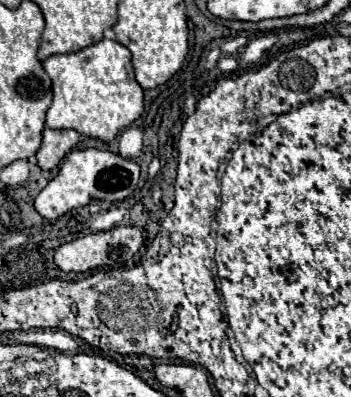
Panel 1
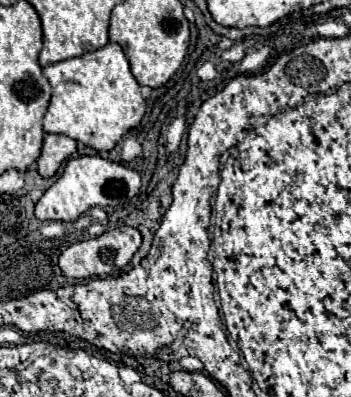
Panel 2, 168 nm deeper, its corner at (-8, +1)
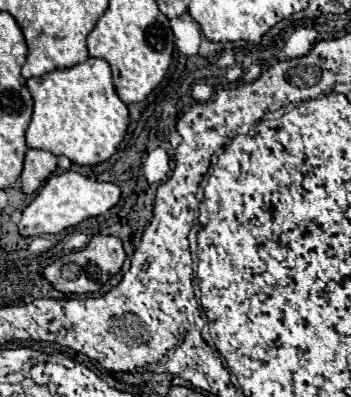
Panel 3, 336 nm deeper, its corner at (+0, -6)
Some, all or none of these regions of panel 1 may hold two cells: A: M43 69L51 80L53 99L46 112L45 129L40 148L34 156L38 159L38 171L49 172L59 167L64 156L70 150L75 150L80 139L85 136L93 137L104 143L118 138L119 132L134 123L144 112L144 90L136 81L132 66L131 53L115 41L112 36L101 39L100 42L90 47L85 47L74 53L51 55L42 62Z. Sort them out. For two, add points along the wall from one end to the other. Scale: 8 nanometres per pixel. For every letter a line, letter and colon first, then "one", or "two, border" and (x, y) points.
A: two, border (45, 127), (48, 126), (58, 130), (72, 128), (82, 137)

